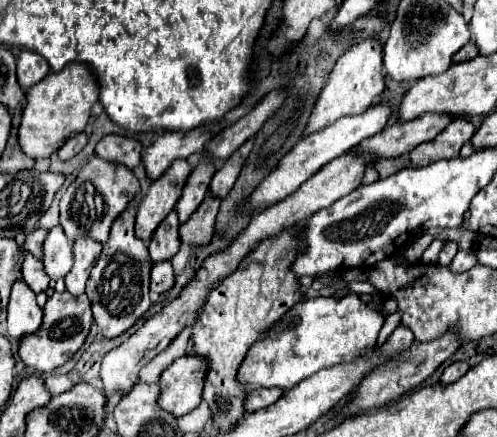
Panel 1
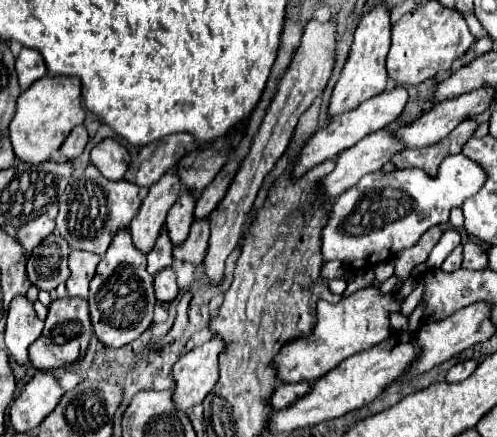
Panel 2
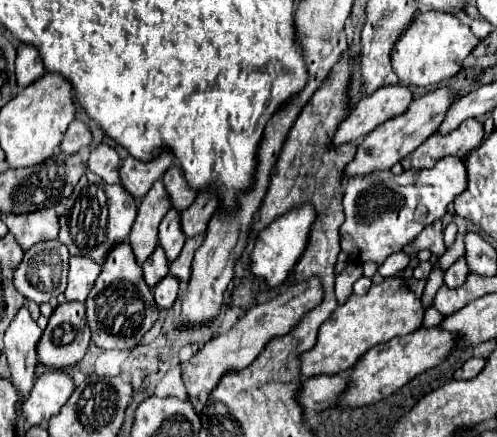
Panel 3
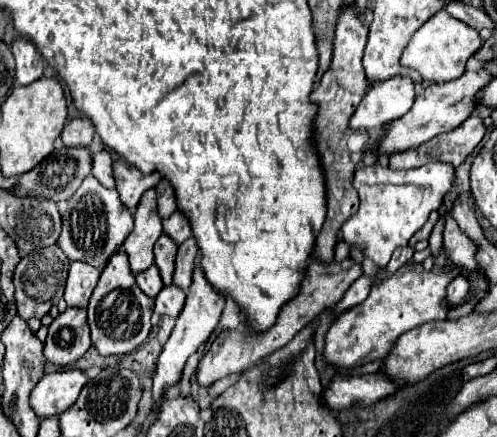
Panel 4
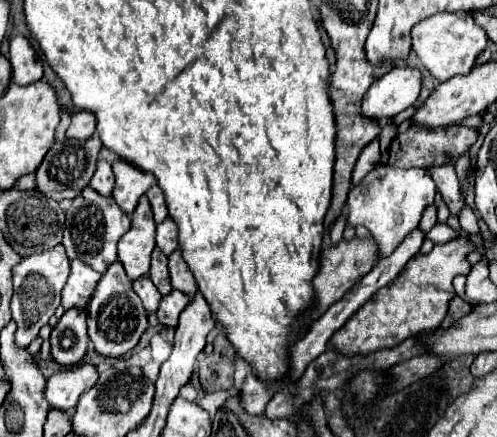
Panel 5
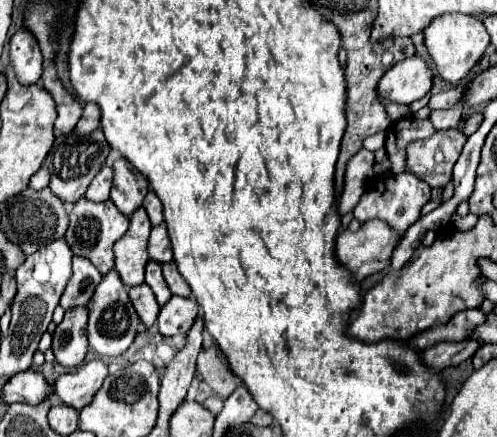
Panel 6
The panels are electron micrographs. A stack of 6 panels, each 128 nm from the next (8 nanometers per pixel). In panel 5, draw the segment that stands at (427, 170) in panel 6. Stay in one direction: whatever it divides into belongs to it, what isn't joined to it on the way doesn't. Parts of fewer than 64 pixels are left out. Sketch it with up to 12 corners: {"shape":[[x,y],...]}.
{"shape":[[454,164],[428,166],[436,188],[458,216],[464,206]]}

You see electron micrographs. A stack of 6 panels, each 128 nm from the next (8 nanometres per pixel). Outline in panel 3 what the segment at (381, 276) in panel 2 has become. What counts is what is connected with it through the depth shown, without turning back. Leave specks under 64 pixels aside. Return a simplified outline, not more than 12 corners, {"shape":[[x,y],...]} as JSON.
{"shape":[[396,252],[380,264],[382,276],[394,276],[410,264],[406,252]]}

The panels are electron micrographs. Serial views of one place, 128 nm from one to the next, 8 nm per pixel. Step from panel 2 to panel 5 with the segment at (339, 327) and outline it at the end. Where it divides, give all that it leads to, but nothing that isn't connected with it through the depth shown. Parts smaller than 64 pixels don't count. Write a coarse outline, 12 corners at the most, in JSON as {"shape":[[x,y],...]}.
{"shape":[[470,238],[418,252],[332,336],[342,354],[434,330]]}

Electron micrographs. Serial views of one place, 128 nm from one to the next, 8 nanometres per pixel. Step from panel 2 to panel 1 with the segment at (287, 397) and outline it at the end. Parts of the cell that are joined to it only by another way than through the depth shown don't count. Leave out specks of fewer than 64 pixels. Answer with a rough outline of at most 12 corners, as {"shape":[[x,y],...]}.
{"shape":[[254,388],[244,402],[246,412],[272,406],[284,388]]}

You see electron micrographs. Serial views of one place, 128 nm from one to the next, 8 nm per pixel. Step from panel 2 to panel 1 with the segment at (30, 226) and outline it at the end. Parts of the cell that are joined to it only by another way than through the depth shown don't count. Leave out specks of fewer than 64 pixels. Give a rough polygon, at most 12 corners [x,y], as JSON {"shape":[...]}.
{"shape":[[36,228],[26,236],[26,248],[32,256],[42,256],[46,228]]}

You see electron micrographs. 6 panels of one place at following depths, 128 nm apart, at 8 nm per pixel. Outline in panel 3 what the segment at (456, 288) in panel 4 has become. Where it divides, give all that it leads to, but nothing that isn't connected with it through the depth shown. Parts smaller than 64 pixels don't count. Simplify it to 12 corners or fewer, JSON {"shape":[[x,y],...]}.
{"shape":[[460,258],[444,272],[444,284],[456,288],[468,276],[466,260]]}

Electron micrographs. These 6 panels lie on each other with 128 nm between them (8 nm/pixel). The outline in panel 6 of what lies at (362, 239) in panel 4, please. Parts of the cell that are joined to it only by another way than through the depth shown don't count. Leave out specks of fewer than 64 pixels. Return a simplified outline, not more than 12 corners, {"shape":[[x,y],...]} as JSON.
{"shape":[[412,174],[378,178],[354,218],[380,218],[398,234],[430,200],[430,186]]}

